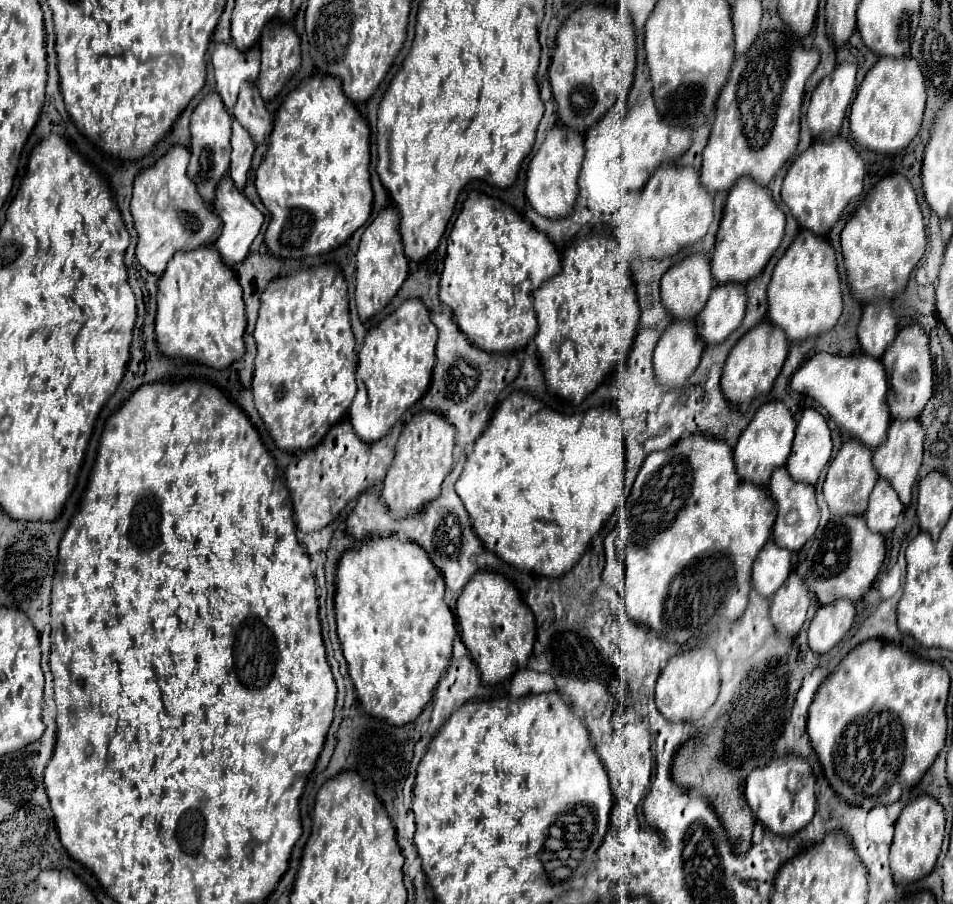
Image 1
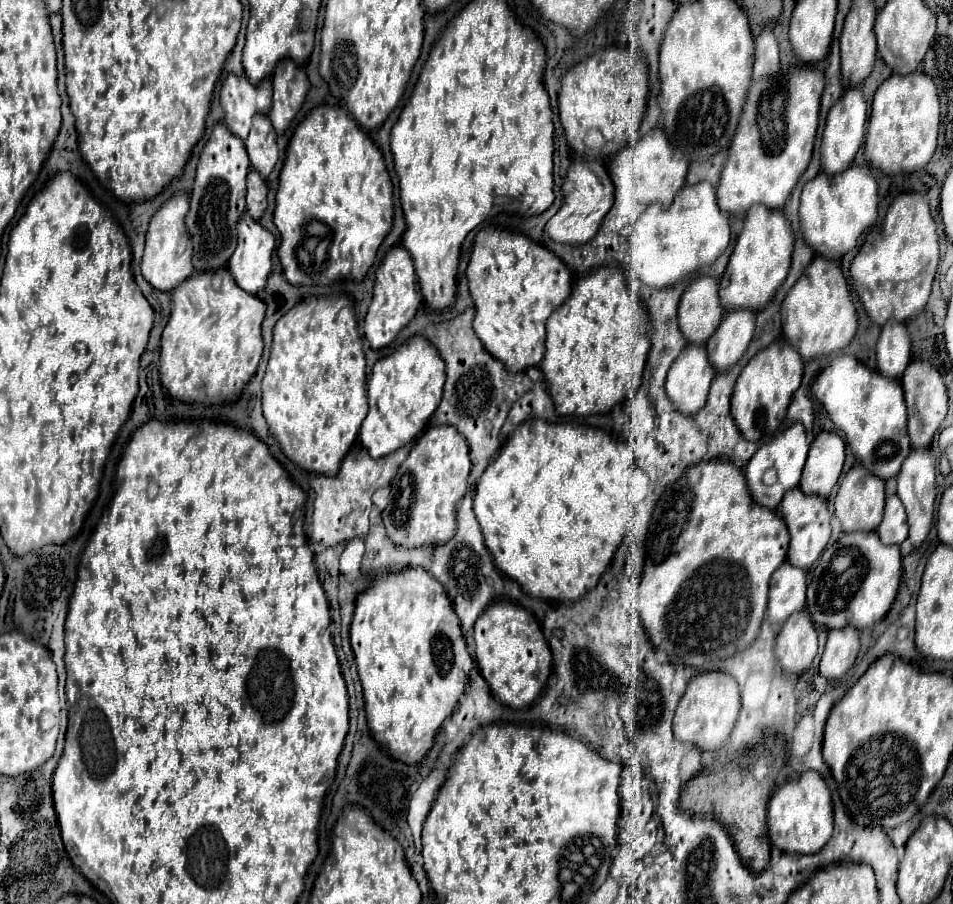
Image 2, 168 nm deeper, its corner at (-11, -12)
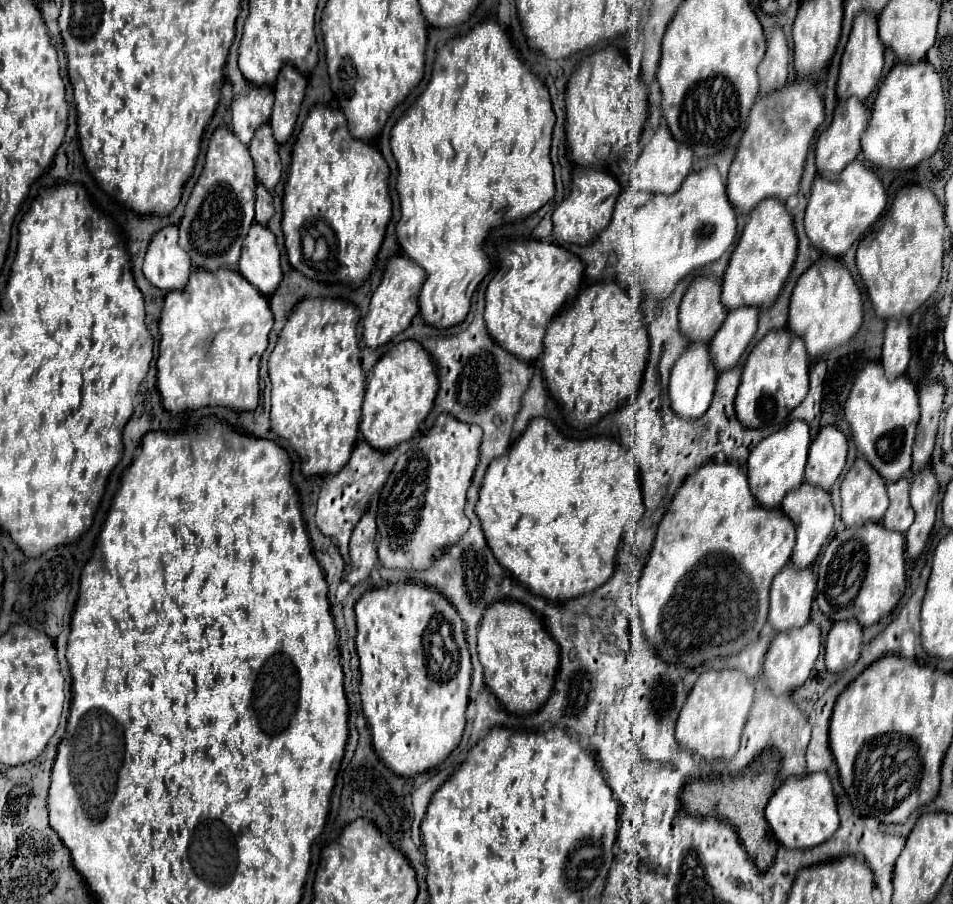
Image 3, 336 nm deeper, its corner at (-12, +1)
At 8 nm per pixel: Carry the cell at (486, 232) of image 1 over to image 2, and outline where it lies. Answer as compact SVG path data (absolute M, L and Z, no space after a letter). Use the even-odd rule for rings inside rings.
M489 225L475 235L465 275L475 305L473 331L485 351L509 371L537 367L545 353L545 321L571 291L573 279L565 263L527 235Z

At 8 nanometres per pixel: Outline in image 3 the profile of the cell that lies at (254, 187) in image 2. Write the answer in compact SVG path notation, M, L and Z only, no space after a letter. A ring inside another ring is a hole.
M264 186L256 188L256 222L266 226L268 220L274 216L274 204L272 204L272 196Z

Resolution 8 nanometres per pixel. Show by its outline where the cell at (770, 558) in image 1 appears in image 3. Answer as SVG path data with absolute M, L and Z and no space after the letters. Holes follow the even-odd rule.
M790 564L784 566L770 588L768 622L774 632L808 624L814 590L816 576L812 570L794 570Z

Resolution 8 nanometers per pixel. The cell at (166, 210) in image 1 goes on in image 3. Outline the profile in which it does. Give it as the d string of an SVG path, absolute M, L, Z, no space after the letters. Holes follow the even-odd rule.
M166 226L156 232L144 258L144 276L148 282L162 292L184 290L190 272L190 258L178 246L178 228Z

